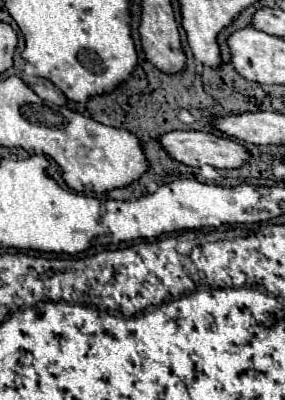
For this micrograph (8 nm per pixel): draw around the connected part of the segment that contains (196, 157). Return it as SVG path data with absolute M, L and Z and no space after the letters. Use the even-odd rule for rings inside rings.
M169 131L159 137L161 149L175 161L189 167L211 165L217 169L237 169L249 153L235 141L201 131Z

